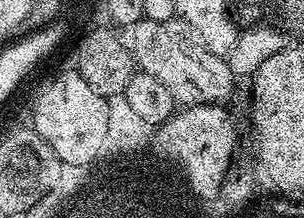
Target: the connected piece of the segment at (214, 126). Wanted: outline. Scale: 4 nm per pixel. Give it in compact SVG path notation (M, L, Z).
M221 104L211 105L191 105L182 109L181 117L176 117L175 121L167 119L169 125L166 125L162 132L158 133L156 140L156 148L158 153L167 153L167 156L177 158L179 162L183 162L186 173L189 174L185 184L194 193L206 199L213 199L219 194L223 181L231 172L230 160L234 157L234 148L238 145L238 129L234 126L234 121L230 118L228 110L224 109Z

